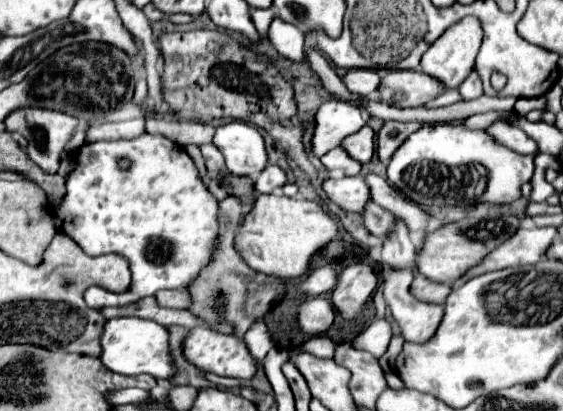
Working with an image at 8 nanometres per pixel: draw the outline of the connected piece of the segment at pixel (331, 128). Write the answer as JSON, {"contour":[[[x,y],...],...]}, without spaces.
{"contour":[[[324,101],[318,111],[316,111],[316,127],[312,135],[312,155],[322,157],[330,149],[338,147],[342,137],[348,137],[350,133],[358,131],[364,127],[366,117],[362,111],[354,105],[346,105],[348,109],[344,111],[344,103],[340,101]]]}

